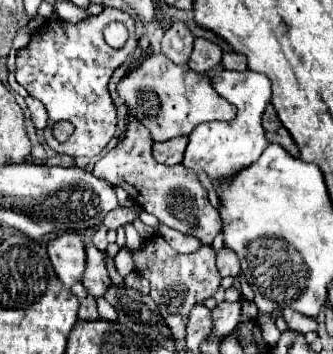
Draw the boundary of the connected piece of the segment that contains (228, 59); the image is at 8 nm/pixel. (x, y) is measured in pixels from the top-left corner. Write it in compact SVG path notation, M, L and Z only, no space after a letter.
M225 52L221 64L225 70L237 70L237 72L247 70L247 58L241 54L233 54L233 52Z

